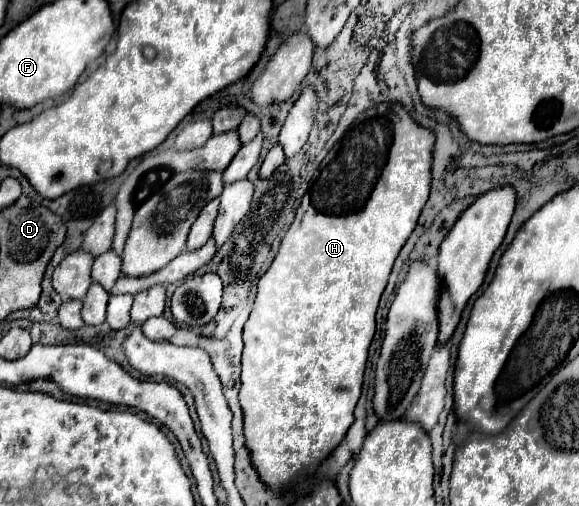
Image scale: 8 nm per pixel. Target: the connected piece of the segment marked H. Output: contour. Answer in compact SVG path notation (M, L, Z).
M380 102L376 106L366 108L360 118L348 128L348 132L342 136L342 140L336 142L336 146L328 152L328 156L318 166L312 184L308 192L302 198L302 204L298 206L296 218L286 232L286 236L280 242L280 250L268 268L268 272L258 282L258 294L254 308L250 312L250 318L244 326L244 354L242 354L242 388L240 388L240 404L244 410L244 434L248 450L252 452L252 458L256 460L256 468L260 468L260 476L268 480L268 484L280 484L288 486L292 480L296 480L300 474L312 474L318 464L342 442L346 436L354 416L354 406L360 398L362 390L362 374L368 360L368 348L376 332L376 308L378 300L386 288L392 264L416 228L418 216L428 200L430 184L432 184L432 150L434 150L434 132L420 126L410 118L406 108L398 102Z

